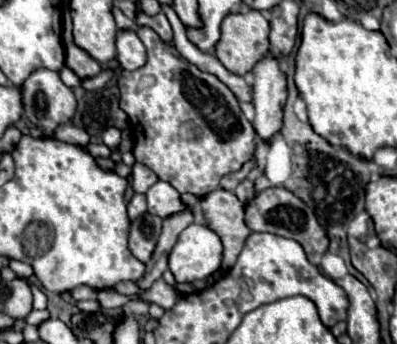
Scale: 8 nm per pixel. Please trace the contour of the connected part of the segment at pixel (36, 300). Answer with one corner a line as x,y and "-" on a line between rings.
26,277
22,279
29,284
33,294
33,309
42,310
47,307
46,295
35,285
31,284

